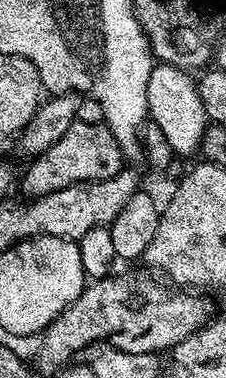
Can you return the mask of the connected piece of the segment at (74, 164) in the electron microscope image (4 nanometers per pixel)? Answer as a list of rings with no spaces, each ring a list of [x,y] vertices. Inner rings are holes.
[[[76,122],[72,126],[68,126],[68,130],[64,130],[64,135],[57,142],[52,142],[52,146],[48,146],[48,150],[44,150],[38,156],[33,157],[27,164],[30,165],[27,166],[26,173],[23,176],[21,173],[20,184],[22,180],[23,197],[33,198],[52,194],[56,190],[64,190],[73,184],[112,178],[116,173],[123,171],[124,157],[116,138],[110,133],[110,129],[105,123],[86,125]]]

